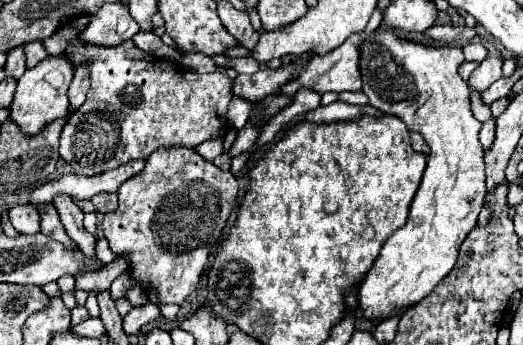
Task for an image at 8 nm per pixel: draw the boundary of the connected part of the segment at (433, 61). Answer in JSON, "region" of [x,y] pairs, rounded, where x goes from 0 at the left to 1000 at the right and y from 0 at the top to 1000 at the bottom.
{"region":[[[715,90],[711,107],[692,130],[692,264],[700,270],[707,304],[730,328],[765,339],[784,380],[811,391],[822,426],[818,478],[799,565],[788,583],[776,652],[753,670],[753,681],[734,704],[723,751],[688,826],[685,884],[700,925],[738,925],[753,913],[757,896],[795,884],[803,867],[811,867],[834,832],[834,820],[864,786],[883,699],[891,693],[899,664],[910,658],[910,635],[929,571],[925,426],[914,403],[922,357],[902,333],[899,258],[891,235],[876,217],[876,194],[883,183],[887,159],[880,136],[815,136],[761,113],[753,96],[734,90]]]}

